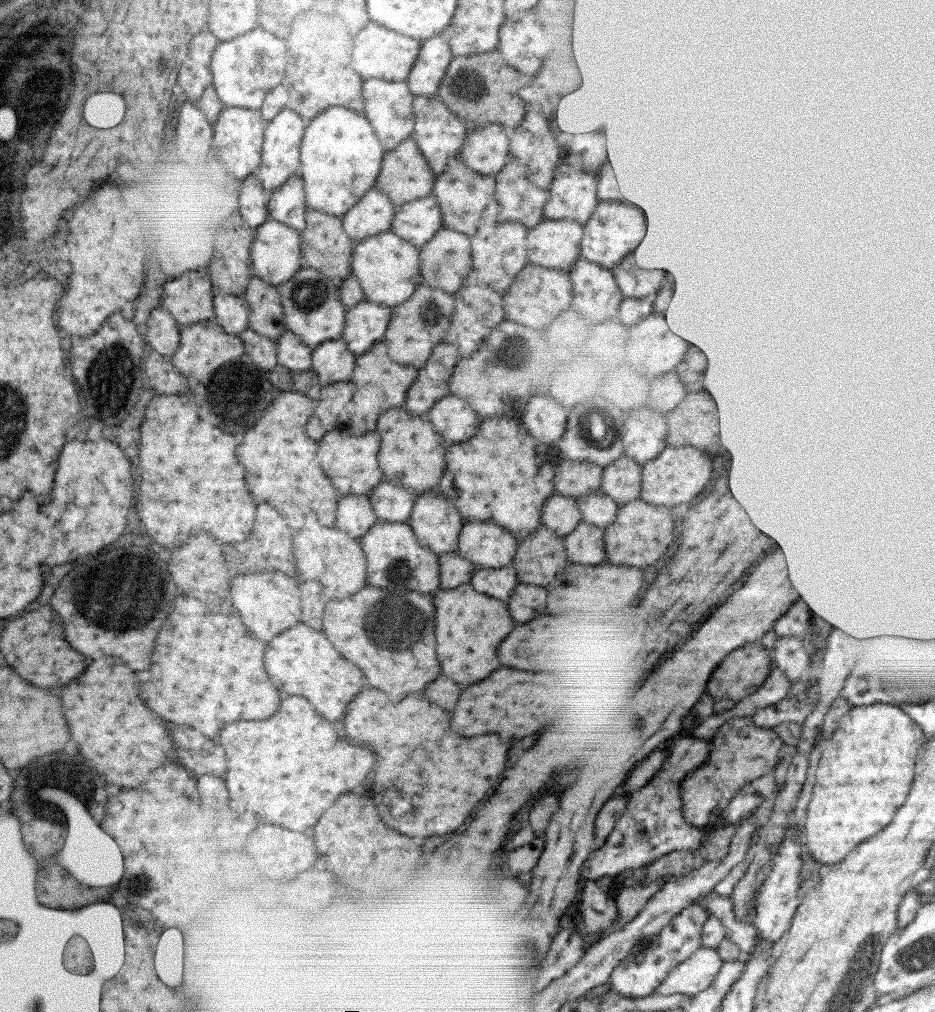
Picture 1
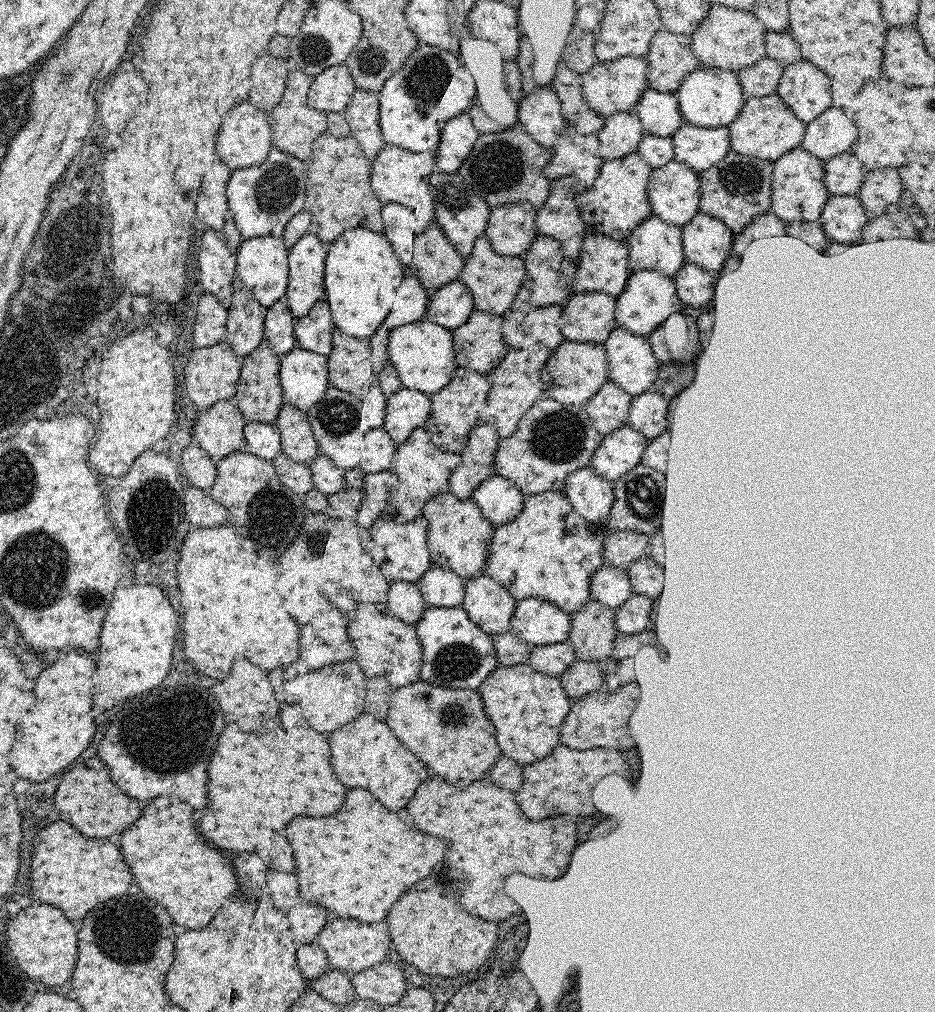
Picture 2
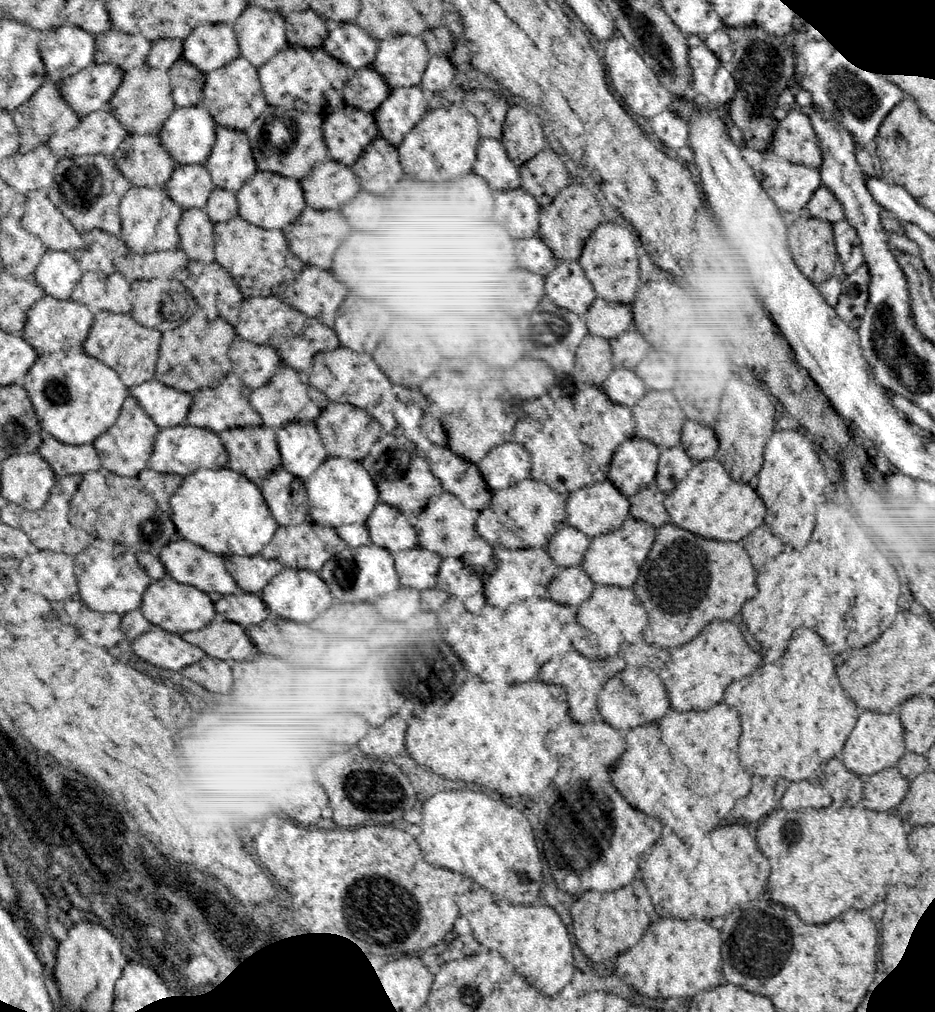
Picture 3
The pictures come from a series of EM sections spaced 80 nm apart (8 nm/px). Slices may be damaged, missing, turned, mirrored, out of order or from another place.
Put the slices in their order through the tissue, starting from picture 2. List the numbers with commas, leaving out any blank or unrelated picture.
2, 1, 3

